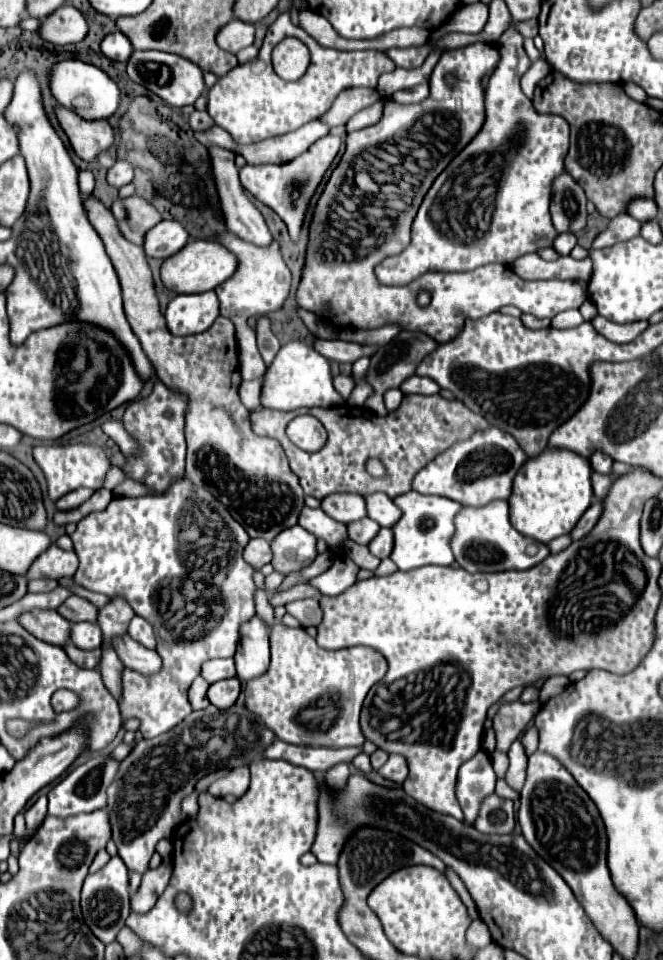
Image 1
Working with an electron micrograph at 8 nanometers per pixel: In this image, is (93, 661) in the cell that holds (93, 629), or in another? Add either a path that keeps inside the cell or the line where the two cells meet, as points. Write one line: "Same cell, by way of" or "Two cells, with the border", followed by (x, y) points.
Two cells, with the border (70, 642), (73, 642), (73, 645), (76, 645), (77, 647), (79, 647), (79, 649), (84, 650), (93, 650), (101, 648)

